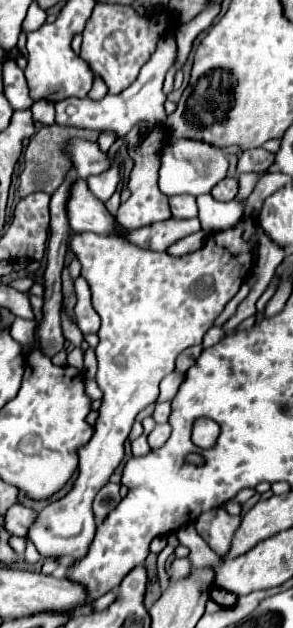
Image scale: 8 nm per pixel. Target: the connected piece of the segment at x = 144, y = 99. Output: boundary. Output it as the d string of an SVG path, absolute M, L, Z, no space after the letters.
M164 34L158 40L156 52L152 54L152 60L148 60L138 78L130 84L128 90L120 92L120 94L108 94L102 100L94 102L90 98L70 98L70 100L60 100L56 102L56 124L60 126L74 126L74 128L84 128L84 130L112 130L118 134L118 138L124 138L134 124L148 120L152 124L164 124L166 122L166 112L164 112L164 104L162 104L162 80L168 72L168 68L174 64L176 58L176 38L174 34Z

